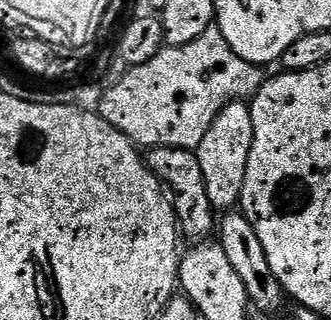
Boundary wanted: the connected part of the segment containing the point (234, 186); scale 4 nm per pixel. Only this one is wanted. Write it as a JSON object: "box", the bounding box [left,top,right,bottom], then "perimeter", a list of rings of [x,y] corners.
{"box":[196,102,254,210],"perimeter":[[[235,102],[224,106],[224,110],[220,110],[216,122],[212,122],[212,126],[208,126],[208,134],[204,134],[204,142],[200,142],[196,151],[200,158],[200,171],[204,173],[204,186],[208,190],[208,199],[212,201],[215,210],[234,210],[241,205],[244,174],[248,170],[248,154],[252,150],[253,141],[254,131],[252,130],[249,103]]]}

